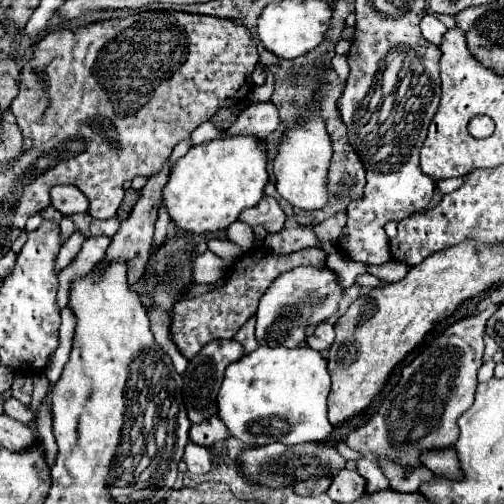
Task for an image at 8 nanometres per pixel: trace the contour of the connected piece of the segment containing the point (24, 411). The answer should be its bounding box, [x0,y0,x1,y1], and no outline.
[5,398,35,424]

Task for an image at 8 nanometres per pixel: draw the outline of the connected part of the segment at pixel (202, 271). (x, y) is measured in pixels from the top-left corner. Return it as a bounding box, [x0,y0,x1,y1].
[193,252,221,284]

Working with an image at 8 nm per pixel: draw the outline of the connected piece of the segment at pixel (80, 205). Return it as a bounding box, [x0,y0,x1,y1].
[51,186,87,216]

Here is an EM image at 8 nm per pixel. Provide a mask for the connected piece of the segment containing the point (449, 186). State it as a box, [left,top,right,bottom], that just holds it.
[437,178,465,194]

